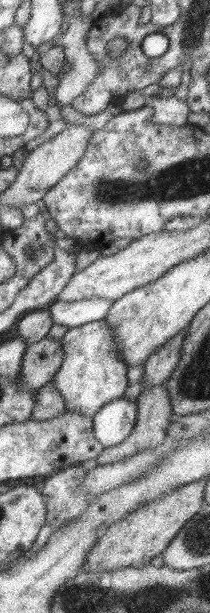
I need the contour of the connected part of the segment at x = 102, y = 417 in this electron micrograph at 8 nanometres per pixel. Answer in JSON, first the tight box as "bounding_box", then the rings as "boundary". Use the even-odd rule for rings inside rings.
{"bounding_box":[93,397,136,448],"boundary":[[[119,397],[94,413],[93,434],[102,447],[111,448],[126,439],[136,419],[136,408],[135,402]]]}

